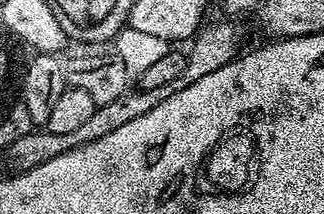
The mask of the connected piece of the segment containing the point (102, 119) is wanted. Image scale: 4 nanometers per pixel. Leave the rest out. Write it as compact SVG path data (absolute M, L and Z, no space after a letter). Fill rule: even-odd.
M216 23L209 27L201 28L189 44L190 51L187 52L186 63L183 72L173 81L161 86L160 89L128 89L116 101L108 101L95 106L92 118L75 129L73 133L52 133L45 129L33 129L26 135L17 139L16 149L18 149L18 167L19 172L28 169L36 169L36 165L44 165L44 161L52 161L52 157L60 157L60 153L76 149L88 141L96 141L104 137L104 133L112 133L112 129L120 129L127 121L133 121L134 118L140 117L143 113L148 113L148 109L156 109L160 101L168 101L173 94L186 89L188 85L200 81L201 77L206 77L214 73L217 69L223 68L224 65L237 58L240 48L240 35L237 29L230 23Z

